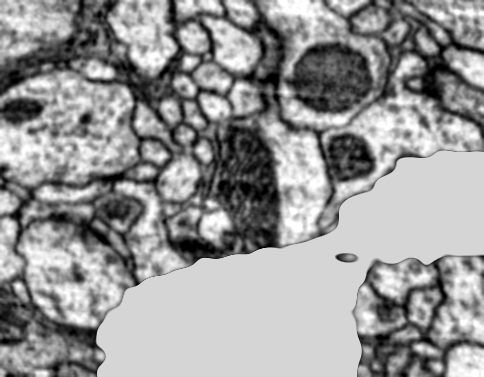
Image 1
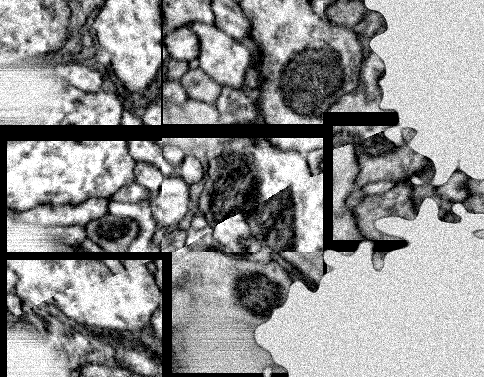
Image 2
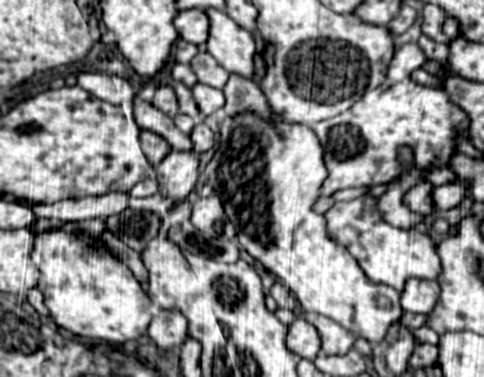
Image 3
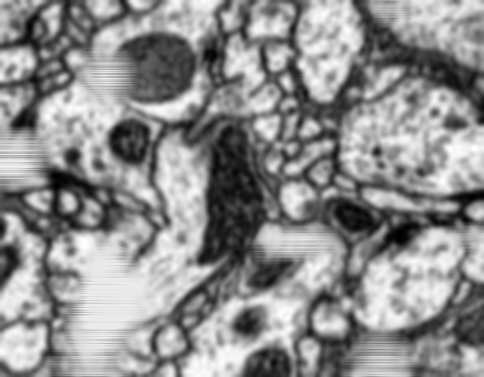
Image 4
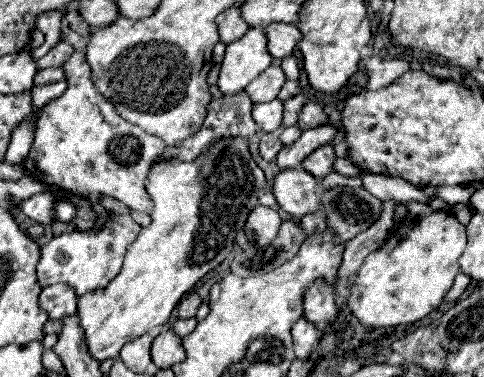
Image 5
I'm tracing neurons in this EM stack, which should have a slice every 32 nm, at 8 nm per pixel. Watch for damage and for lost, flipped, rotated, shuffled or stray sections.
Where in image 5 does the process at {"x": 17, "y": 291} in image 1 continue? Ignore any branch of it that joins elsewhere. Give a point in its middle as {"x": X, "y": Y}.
{"x": 460, "y": 284}

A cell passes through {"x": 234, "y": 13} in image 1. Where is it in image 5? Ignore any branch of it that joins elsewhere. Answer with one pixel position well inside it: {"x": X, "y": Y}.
{"x": 230, "y": 27}

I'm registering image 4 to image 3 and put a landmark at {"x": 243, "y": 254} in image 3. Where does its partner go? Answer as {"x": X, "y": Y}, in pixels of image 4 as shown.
{"x": 233, "y": 288}

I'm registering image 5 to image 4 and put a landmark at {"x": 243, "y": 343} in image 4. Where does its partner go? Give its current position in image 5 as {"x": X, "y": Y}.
{"x": 243, "y": 326}

